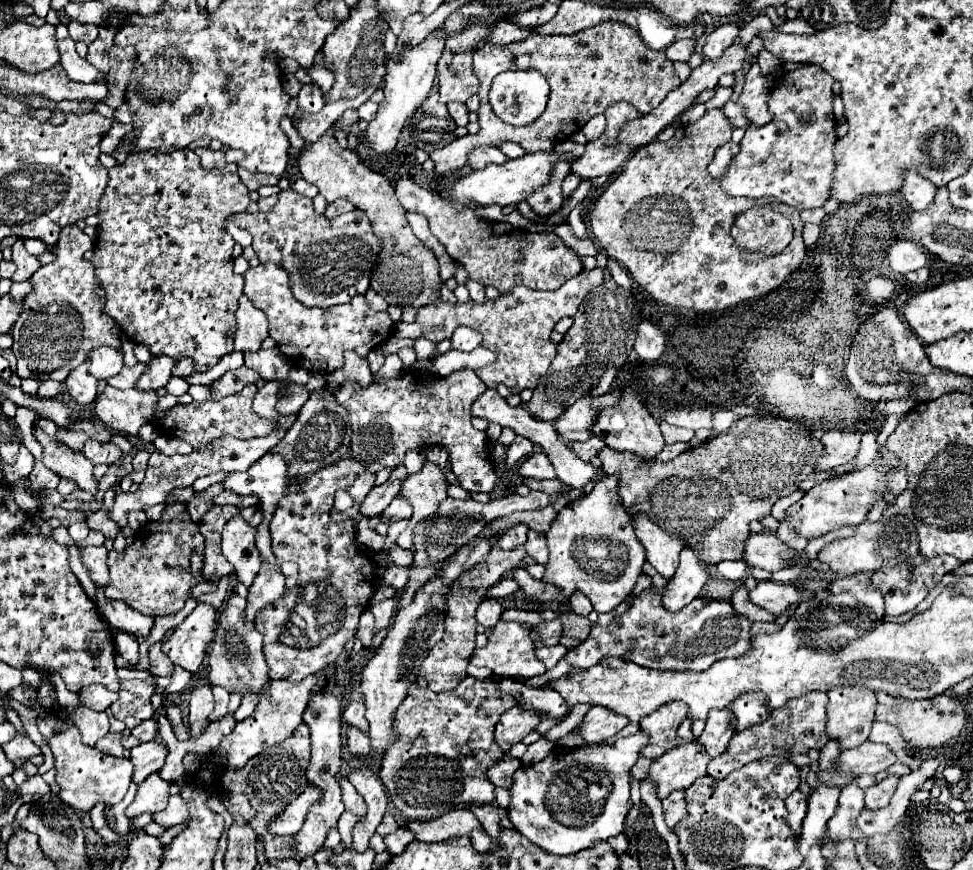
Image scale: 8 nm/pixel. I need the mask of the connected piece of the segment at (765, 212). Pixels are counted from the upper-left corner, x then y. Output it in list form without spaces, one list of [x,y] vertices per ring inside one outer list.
[[[759,204],[741,212],[731,230],[737,246],[777,254],[793,238],[793,228],[787,216],[777,212],[771,204]]]

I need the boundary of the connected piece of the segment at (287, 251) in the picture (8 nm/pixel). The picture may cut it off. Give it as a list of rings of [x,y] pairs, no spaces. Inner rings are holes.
[[[293,188],[279,192],[279,202],[271,212],[257,212],[257,214],[241,212],[241,214],[235,214],[233,220],[241,228],[251,232],[253,236],[251,246],[261,264],[267,264],[267,262],[279,264],[289,274],[289,286],[293,290],[293,296],[305,306],[331,308],[337,304],[347,304],[357,294],[365,294],[369,290],[369,278],[379,262],[379,252],[383,252],[383,240],[379,240],[373,234],[365,212],[353,210],[337,216],[335,220],[329,220],[313,210],[311,198],[301,196]]]

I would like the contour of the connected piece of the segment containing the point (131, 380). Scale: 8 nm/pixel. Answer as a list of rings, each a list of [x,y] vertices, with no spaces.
[[[137,362],[137,364],[131,366],[131,368],[125,366],[121,374],[117,374],[117,376],[113,376],[113,378],[109,380],[109,384],[117,386],[117,388],[133,388],[133,386],[137,384],[139,376],[143,374],[143,370],[147,370],[147,362]]]

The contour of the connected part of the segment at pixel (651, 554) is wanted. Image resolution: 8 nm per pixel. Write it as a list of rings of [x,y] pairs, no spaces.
[[[627,510],[627,514],[631,516],[631,524],[635,528],[635,534],[645,548],[647,560],[653,564],[653,568],[663,578],[671,578],[675,574],[677,564],[679,564],[679,552],[685,546],[683,540],[671,538],[655,522],[647,520],[647,516],[635,516],[629,510]]]

